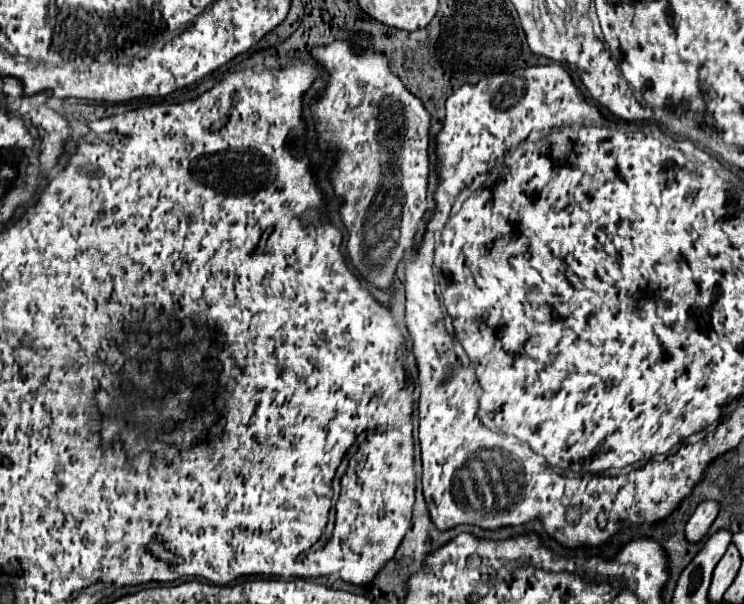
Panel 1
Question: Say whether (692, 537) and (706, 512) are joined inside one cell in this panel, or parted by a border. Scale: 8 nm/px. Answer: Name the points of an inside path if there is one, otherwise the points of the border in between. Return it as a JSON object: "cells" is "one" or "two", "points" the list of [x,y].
{"cells":"one","points":[[703,525]]}

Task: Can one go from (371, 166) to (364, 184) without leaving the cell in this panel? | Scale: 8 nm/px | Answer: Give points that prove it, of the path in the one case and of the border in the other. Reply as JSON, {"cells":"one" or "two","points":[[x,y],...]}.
{"cells":"one","points":[[369,176]]}

